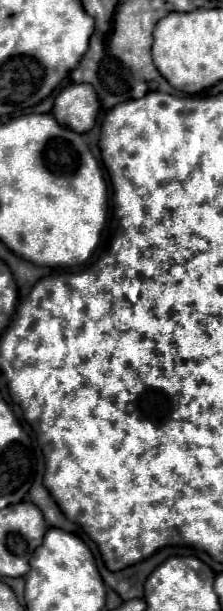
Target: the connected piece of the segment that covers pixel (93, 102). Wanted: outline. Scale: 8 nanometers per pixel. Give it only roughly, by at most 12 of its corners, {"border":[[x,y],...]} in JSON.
{"border":[[91,84],[59,92],[53,116],[73,132],[95,126],[99,98]]}

